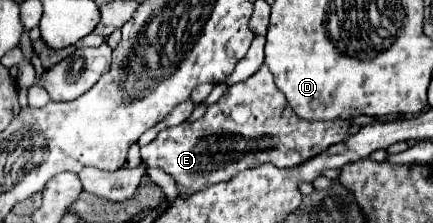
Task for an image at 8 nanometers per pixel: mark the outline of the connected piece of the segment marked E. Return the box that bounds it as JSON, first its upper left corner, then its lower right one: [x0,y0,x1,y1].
[141,65,349,197]

